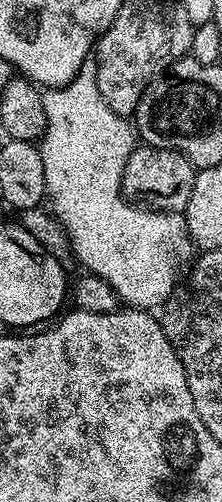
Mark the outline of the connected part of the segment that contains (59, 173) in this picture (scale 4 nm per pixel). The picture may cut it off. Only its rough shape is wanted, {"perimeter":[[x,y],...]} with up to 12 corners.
{"perimeter":[[86,60],[46,89],[53,214],[88,273],[164,307],[194,257],[184,213],[122,194],[135,130]]}

